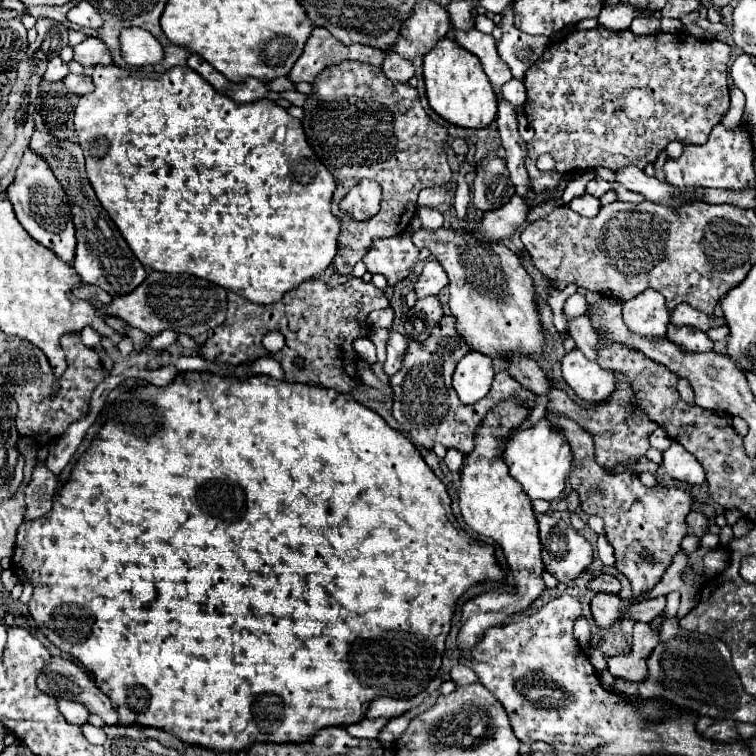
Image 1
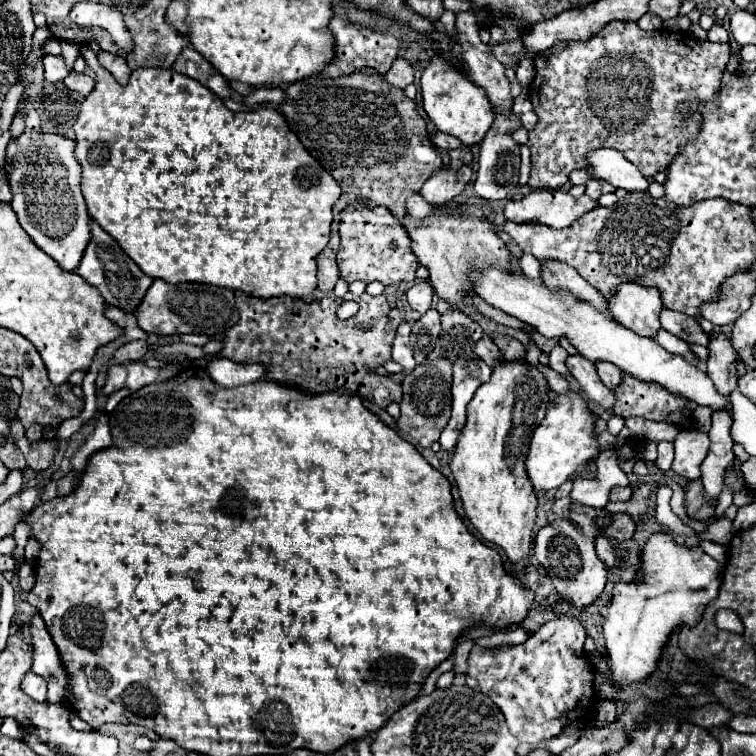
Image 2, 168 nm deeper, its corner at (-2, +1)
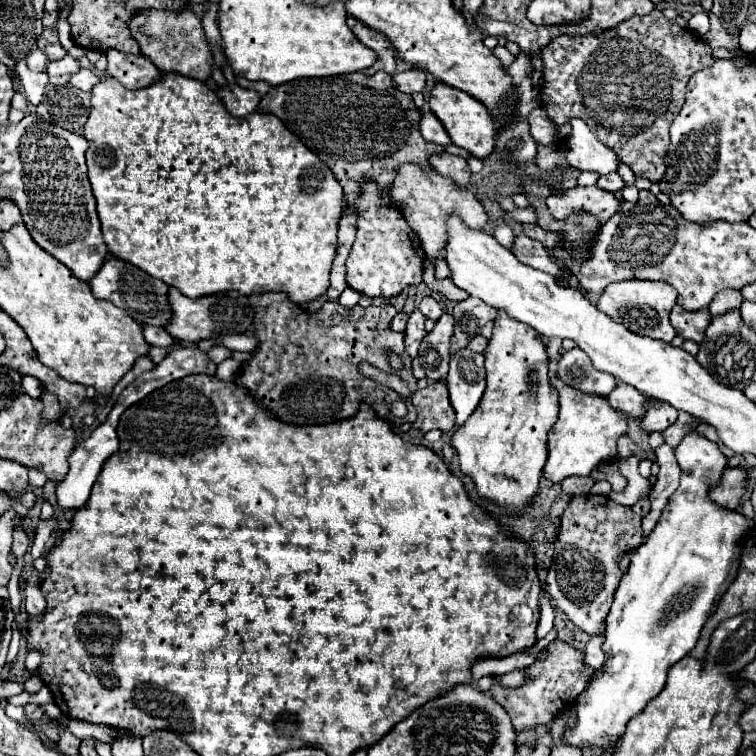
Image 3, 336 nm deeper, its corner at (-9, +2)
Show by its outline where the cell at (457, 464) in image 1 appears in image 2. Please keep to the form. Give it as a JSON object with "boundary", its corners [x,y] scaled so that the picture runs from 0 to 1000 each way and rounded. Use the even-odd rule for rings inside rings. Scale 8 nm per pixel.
{"boundary":[[[638,475],[603,478],[598,485],[598,552],[582,575],[582,589],[593,597],[603,591],[608,567],[616,560],[616,536],[624,530],[630,515],[643,507],[651,488]]]}

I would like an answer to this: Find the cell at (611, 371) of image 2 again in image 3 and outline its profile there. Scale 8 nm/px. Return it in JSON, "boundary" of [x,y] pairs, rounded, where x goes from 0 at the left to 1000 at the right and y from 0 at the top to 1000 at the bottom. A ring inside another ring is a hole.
{"boundary":[[[819,505],[816,513],[806,521],[803,529],[806,529],[806,534],[811,540],[824,542],[824,545],[829,545],[835,550],[845,550],[845,553],[853,550],[853,540],[851,540],[853,524],[845,516],[840,516],[837,511],[827,508],[827,505]]]}

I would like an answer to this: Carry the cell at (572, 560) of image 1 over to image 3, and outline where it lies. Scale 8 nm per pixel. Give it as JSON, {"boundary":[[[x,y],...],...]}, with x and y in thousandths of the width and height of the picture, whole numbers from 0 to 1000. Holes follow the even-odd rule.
{"boundary":[[[769,655],[755,659],[753,669],[747,672],[747,677],[742,683],[739,706],[737,706],[737,717],[734,717],[734,735],[731,735],[731,746],[724,757],[721,783],[729,786],[729,791],[734,794],[734,802],[742,804],[753,815],[753,820],[761,823],[761,828],[771,831],[774,836],[779,836],[784,841],[798,836],[798,820],[803,815],[803,807],[808,804],[813,775],[819,772],[819,765],[824,762],[824,757],[816,751],[816,738],[819,738],[819,733],[835,728],[837,722],[843,725],[848,720],[848,709],[851,709],[848,683],[837,680],[832,669],[821,669],[803,656],[782,659],[778,655]]]}

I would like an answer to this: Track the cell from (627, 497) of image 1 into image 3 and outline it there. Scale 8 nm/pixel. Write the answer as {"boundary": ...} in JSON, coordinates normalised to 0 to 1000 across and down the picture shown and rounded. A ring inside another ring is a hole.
{"boundary":[[[959,619],[948,643],[938,648],[938,659],[959,675],[972,675],[985,651],[983,619]]]}

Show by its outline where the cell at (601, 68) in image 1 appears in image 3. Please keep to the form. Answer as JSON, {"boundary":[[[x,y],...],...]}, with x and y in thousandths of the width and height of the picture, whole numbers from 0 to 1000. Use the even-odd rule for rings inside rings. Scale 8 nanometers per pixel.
{"boundary":[[[861,13],[853,21],[837,21],[813,37],[776,48],[737,48],[716,66],[721,82],[718,114],[713,122],[716,140],[737,169],[737,193],[755,180],[755,156],[769,156],[782,167],[782,175],[827,214],[840,233],[872,241],[882,225],[880,209],[885,198],[885,167],[903,140],[903,119],[914,98],[946,82],[943,66],[911,37],[901,37],[893,26],[882,26],[874,13]]]}

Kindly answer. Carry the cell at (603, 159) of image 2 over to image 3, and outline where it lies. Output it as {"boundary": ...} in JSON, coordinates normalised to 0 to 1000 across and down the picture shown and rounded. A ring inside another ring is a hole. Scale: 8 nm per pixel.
{"boundary":[[[755,156],[755,167],[758,177],[750,188],[753,217],[758,217],[758,222],[763,225],[790,228],[795,233],[816,228],[816,220],[821,214],[819,206],[808,196],[795,190],[771,159]]]}

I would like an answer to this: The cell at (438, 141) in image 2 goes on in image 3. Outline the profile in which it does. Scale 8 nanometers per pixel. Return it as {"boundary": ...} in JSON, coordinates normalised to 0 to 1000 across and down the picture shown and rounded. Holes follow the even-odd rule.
{"boundary":[[[562,148],[560,156],[557,156],[557,177],[565,188],[575,188],[581,193],[594,193],[597,190],[597,183],[589,175],[586,164],[570,148]]]}

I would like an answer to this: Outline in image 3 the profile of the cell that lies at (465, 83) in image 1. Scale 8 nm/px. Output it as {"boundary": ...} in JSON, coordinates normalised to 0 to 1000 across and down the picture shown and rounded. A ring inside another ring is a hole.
{"boundary":[[[578,108],[573,114],[573,119],[570,119],[567,140],[570,140],[570,148],[589,167],[589,172],[597,180],[597,185],[599,185],[602,193],[610,193],[610,196],[620,198],[626,206],[631,206],[636,212],[644,209],[652,201],[655,180],[657,180],[657,167],[655,167],[647,146],[631,130],[626,130],[623,124],[615,124],[612,119],[604,119],[599,114]]]}

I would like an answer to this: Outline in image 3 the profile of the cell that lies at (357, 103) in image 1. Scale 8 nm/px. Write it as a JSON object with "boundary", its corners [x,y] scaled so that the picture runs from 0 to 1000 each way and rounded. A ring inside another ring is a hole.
{"boundary":[[[467,95],[435,103],[398,103],[374,114],[361,114],[348,127],[343,146],[372,156],[372,161],[438,222],[454,246],[459,270],[448,288],[446,336],[438,354],[438,378],[433,384],[433,392],[446,397],[459,381],[456,344],[470,315],[470,294],[475,286],[472,262],[478,257],[478,246],[496,241],[504,254],[504,270],[517,272],[517,243],[525,222],[533,217],[570,222],[567,206],[586,204],[589,198],[586,193],[575,193],[557,180],[554,143],[546,138],[544,124],[525,119],[517,101],[509,95],[499,95],[493,101]]]}

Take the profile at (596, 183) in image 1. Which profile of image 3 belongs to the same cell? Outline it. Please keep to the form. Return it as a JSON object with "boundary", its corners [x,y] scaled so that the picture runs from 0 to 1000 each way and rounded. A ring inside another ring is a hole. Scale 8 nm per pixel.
{"boundary":[[[813,228],[813,230],[806,230],[806,233],[795,233],[795,235],[790,238],[790,246],[792,246],[795,251],[803,251],[803,254],[816,254],[816,251],[821,251],[821,249],[827,246],[827,241],[824,241],[824,235]]]}

